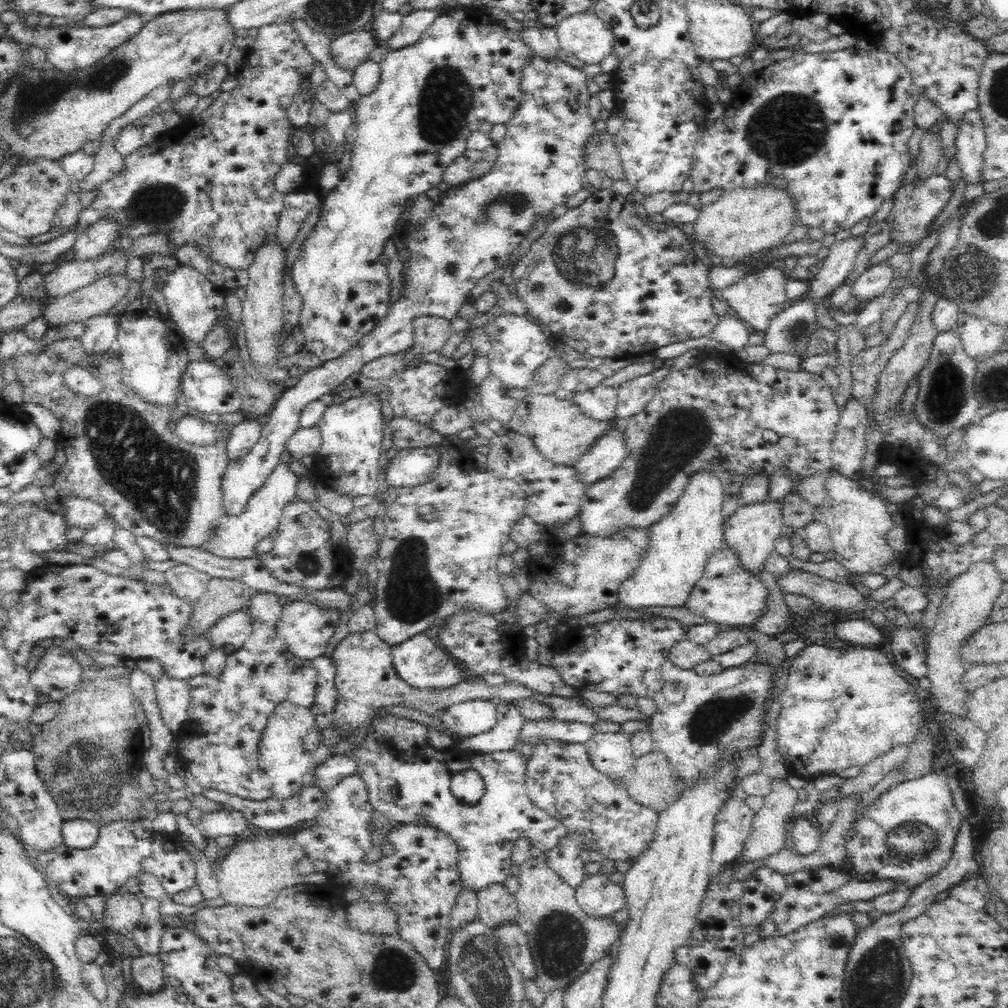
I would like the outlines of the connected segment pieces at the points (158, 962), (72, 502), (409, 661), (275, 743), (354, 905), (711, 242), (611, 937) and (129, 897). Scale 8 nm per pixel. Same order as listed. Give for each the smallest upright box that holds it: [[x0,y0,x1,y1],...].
[[131,954,164,992],[58,496,107,530],[391,633,463,689],[258,700,321,800],[346,901,398,935],[693,186,796,263],[514,855,622,994],[101,893,143,937]]

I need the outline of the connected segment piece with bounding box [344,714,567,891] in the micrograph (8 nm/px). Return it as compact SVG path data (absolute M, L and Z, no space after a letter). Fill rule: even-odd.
M378 716L366 729L357 729L347 735L353 744L344 755L358 761L356 774L366 783L369 803L373 809L384 814L390 822L400 824L422 824L434 827L455 840L459 848L458 871L461 886L470 890L480 890L488 884L502 884L510 875L512 847L518 838L527 838L534 847L542 851L554 848L567 834L566 825L558 818L548 816L538 808L527 794L527 759L514 748L499 753L476 753L473 751L436 750L429 745L428 729L420 722L412 722L396 716ZM461 770L476 770L485 784L483 797L473 805L459 801L451 792L451 778Z

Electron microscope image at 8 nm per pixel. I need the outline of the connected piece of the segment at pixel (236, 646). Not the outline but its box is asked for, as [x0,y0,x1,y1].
[208,610,253,655]

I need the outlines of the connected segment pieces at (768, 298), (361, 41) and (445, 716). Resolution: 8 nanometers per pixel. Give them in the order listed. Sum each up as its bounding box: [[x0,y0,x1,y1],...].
[[717,263,790,334],[330,27,378,71],[441,700,498,737]]

